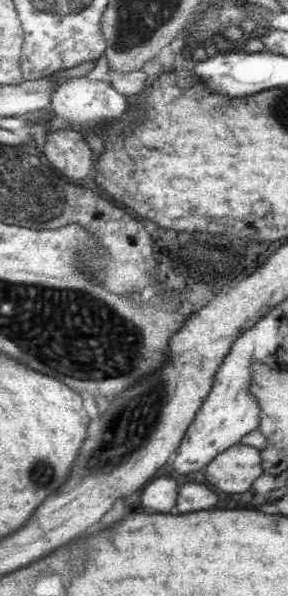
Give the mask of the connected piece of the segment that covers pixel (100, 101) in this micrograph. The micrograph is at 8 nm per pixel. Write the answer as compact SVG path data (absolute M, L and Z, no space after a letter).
M74 77L62 80L51 96L48 109L63 123L70 123L71 127L84 133L92 134L99 129L100 123L106 119L116 119L128 109L128 97L118 93L104 81L91 80L87 77Z

